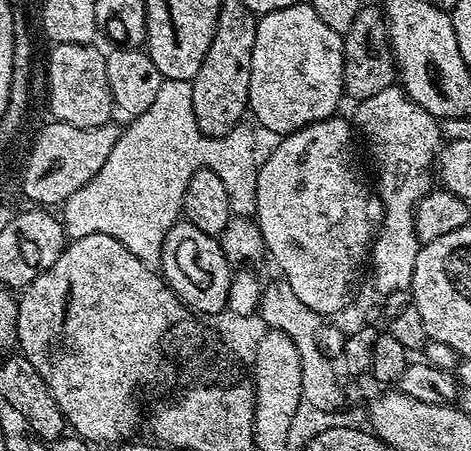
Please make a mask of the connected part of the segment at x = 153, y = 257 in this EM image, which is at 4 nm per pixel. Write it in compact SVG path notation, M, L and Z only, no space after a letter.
M164 79L157 92L157 101L153 101L145 113L134 116L128 123L131 124L122 128L117 145L113 145L113 153L109 153L105 165L101 165L98 173L61 205L61 222L68 240L80 239L93 233L105 233L121 241L121 245L125 245L125 249L129 249L129 253L133 253L141 262L158 264L166 233L183 215L185 189L189 189L189 181L202 167L211 169L225 179L226 187L235 195L238 214L249 215L254 212L257 175L281 138L275 131L261 125L255 115L244 115L241 122L223 138L213 138L197 125L190 82Z

